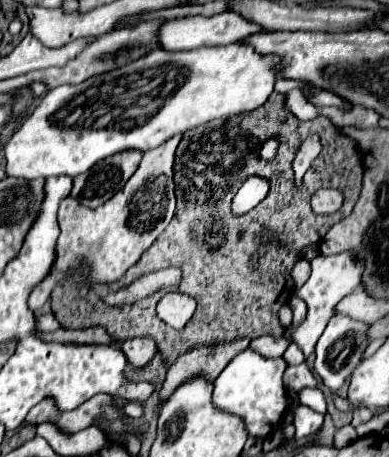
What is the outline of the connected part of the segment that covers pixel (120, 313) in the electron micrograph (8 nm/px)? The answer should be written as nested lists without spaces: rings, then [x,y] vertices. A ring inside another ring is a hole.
[[[273,93],[267,101],[267,105],[263,105],[263,109],[255,109],[251,113],[241,113],[235,117],[227,117],[227,119],[215,119],[209,121],[207,125],[199,125],[195,129],[189,129],[179,147],[177,147],[177,157],[175,157],[175,195],[177,195],[177,209],[175,209],[175,217],[171,221],[171,225],[167,225],[167,229],[155,239],[155,245],[151,245],[141,257],[139,261],[129,269],[129,273],[111,283],[111,285],[89,285],[83,283],[83,279],[77,279],[77,273],[73,273],[71,277],[67,277],[63,283],[55,285],[55,291],[51,293],[51,309],[53,315],[57,317],[57,321],[61,325],[73,325],[73,329],[87,329],[87,327],[105,327],[113,337],[153,337],[159,345],[159,351],[163,355],[163,361],[167,365],[171,365],[181,353],[185,353],[187,349],[193,349],[201,343],[215,343],[215,341],[231,341],[235,337],[261,337],[261,335],[273,335],[279,337],[285,333],[285,329],[279,325],[279,317],[277,311],[281,309],[283,303],[287,303],[289,299],[289,291],[293,293],[293,279],[289,275],[291,267],[299,261],[299,251],[311,243],[319,243],[321,237],[341,219],[345,219],[357,197],[361,191],[361,179],[363,179],[363,163],[361,163],[361,151],[357,147],[357,143],[347,137],[339,127],[335,127],[331,123],[329,117],[315,117],[311,121],[299,121],[287,107],[285,107],[285,95],[283,93]],[[309,133],[317,133],[323,141],[323,149],[321,155],[315,159],[313,167],[305,173],[303,177],[303,185],[297,189],[295,187],[295,179],[293,179],[293,169],[291,169],[291,161],[301,145],[301,141],[309,135]],[[275,137],[279,141],[279,149],[275,159],[265,161],[259,155],[261,145],[269,139]],[[203,157],[211,157],[211,159],[231,159],[231,167],[225,169],[223,165],[215,163],[215,165],[207,165],[201,163],[199,159]],[[249,177],[265,177],[271,183],[269,195],[261,201],[261,205],[257,205],[255,209],[243,213],[243,215],[235,215],[231,211],[231,199],[235,197],[235,193],[239,191],[239,187],[243,185],[243,181],[247,181]],[[321,187],[333,187],[339,189],[343,193],[345,199],[345,207],[337,209],[331,215],[315,215],[311,211],[309,199],[311,195],[321,189]],[[263,229],[275,231],[277,243],[267,245],[265,251],[255,249],[255,235]],[[163,267],[179,267],[181,269],[181,281],[179,285],[173,285],[169,289],[161,289],[153,295],[149,295],[143,301],[131,303],[131,305],[117,305],[117,307],[109,307],[103,303],[103,295],[107,295],[109,291],[115,291],[119,287],[129,285],[133,279],[163,269]],[[169,291],[177,291],[177,293],[189,293],[195,301],[197,301],[197,311],[191,317],[191,321],[187,323],[185,329],[175,331],[169,325],[165,325],[157,313],[155,313],[155,305],[157,301],[169,293]]]

